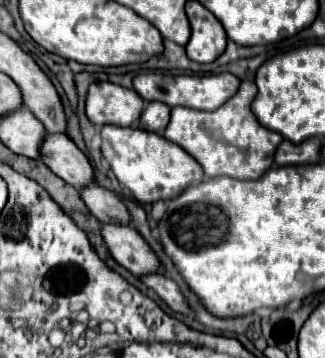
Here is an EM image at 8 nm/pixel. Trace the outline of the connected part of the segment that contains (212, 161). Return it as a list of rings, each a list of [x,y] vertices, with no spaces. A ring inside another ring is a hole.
[[[245,80],[241,82],[237,94],[213,112],[199,112],[175,106],[171,108],[171,120],[163,136],[169,142],[181,146],[187,154],[191,154],[201,164],[207,178],[229,176],[237,180],[257,180],[265,170],[273,166],[273,154],[283,136],[263,128],[253,116],[251,100],[255,98],[255,94],[255,84]]]

